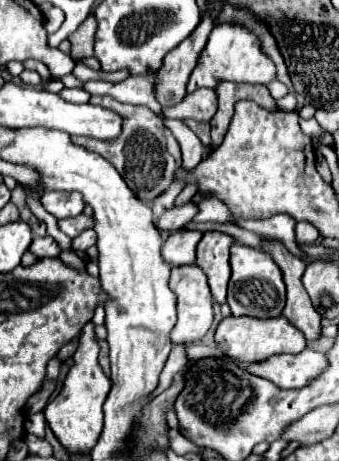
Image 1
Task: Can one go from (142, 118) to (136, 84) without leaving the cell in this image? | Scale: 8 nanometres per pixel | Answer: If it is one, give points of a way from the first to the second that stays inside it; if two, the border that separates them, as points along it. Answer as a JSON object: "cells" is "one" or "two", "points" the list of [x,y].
{"cells":"two","points":[[92,96],[110,95],[121,103],[138,106],[144,105],[163,118]]}

